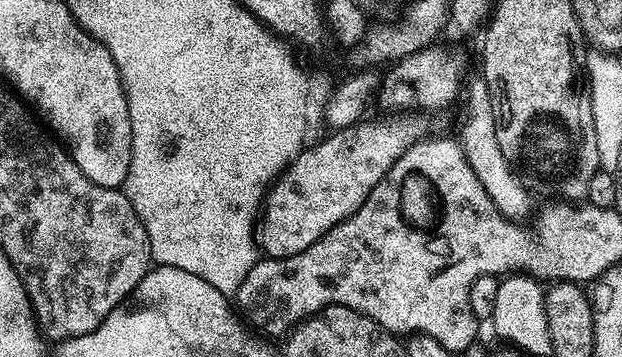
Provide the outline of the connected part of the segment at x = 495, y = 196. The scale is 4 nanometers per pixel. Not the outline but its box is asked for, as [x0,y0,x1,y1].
[460,84,530,220]

